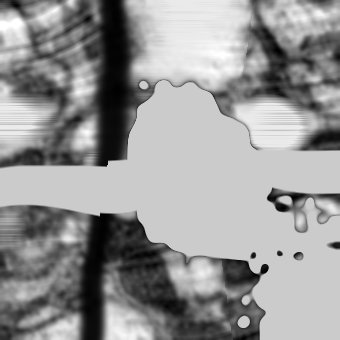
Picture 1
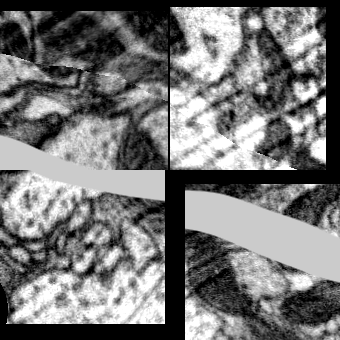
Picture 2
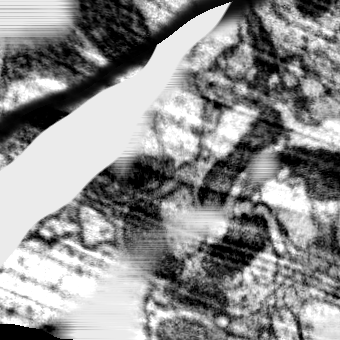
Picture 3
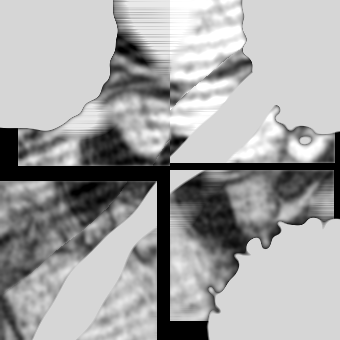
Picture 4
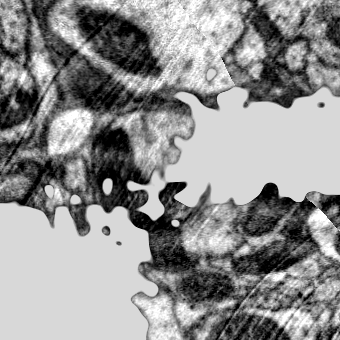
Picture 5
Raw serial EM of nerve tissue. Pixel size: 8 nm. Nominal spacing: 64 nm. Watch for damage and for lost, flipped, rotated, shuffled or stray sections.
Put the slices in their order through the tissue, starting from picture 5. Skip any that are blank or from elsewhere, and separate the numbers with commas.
5, 1, 4, 3, 2

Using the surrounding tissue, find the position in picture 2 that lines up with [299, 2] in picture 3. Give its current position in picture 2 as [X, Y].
[321, 24]

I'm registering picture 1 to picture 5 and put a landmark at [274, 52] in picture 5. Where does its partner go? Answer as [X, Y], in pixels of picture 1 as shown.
[279, 70]

